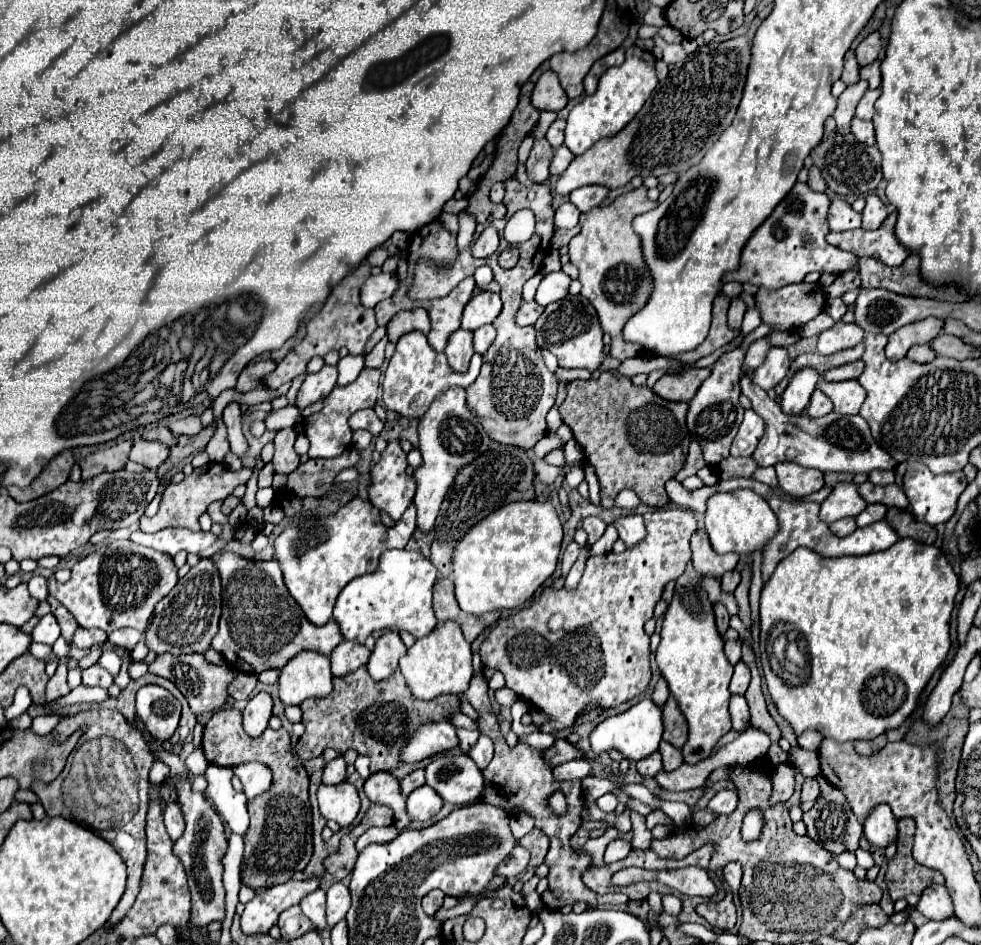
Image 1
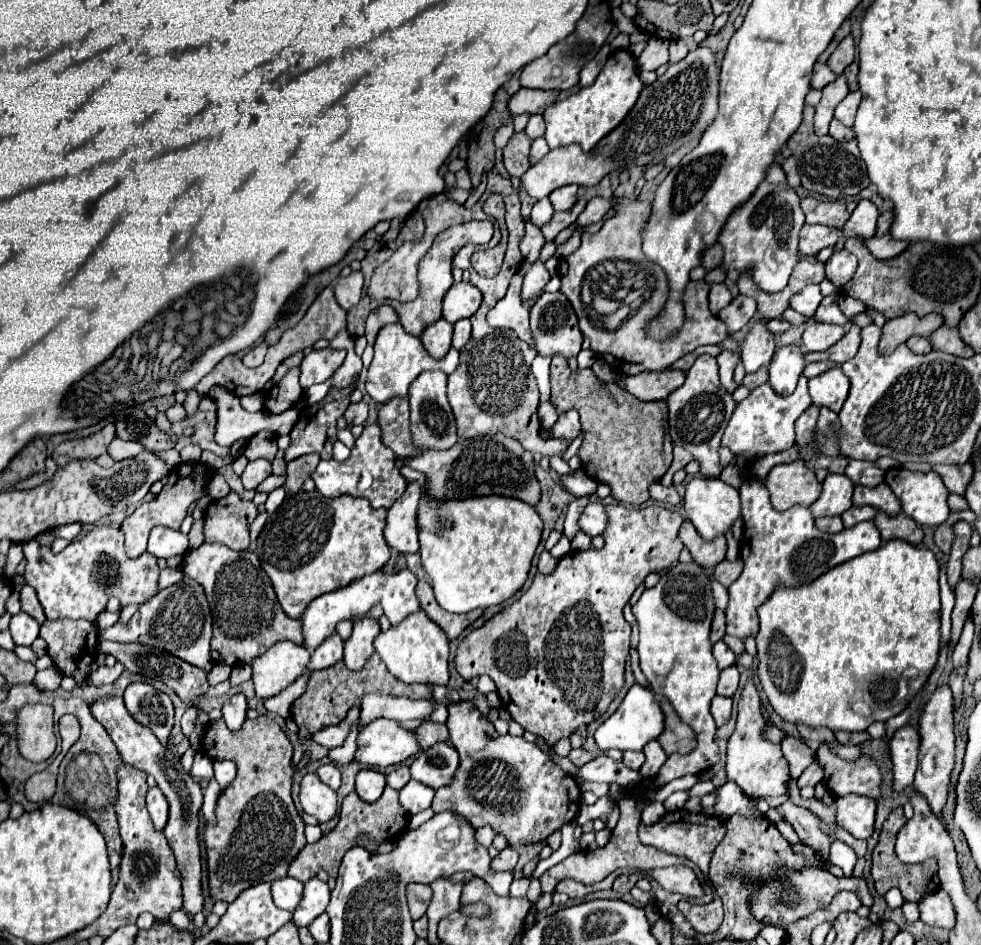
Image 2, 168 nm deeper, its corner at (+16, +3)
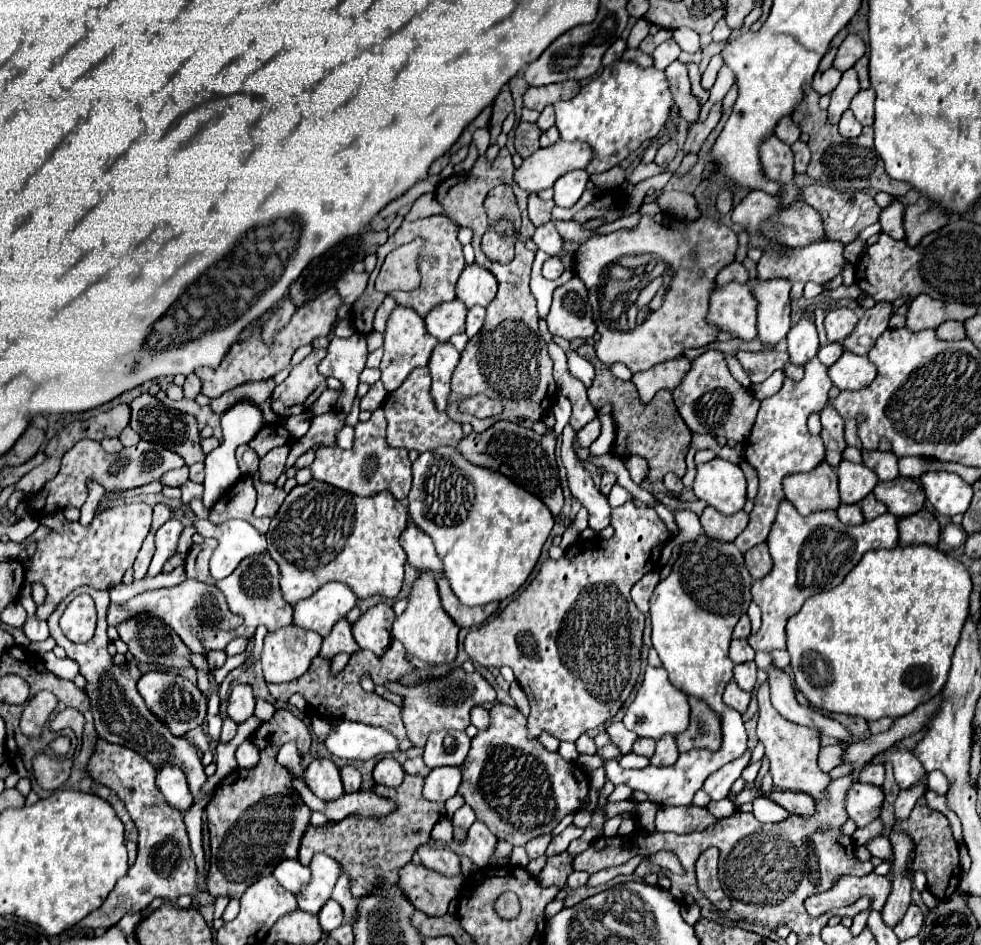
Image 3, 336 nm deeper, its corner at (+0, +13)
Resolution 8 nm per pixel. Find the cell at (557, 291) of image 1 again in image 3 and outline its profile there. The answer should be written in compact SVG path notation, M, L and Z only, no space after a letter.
M548 257L548 259L544 261L544 265L542 265L542 275L544 275L546 279L558 279L562 273L564 273L564 265L562 265L562 261L560 261L558 257Z

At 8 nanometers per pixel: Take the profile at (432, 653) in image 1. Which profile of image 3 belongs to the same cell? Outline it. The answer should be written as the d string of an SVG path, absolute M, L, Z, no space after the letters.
M430 571L420 573L418 579L412 583L406 611L400 617L396 617L392 625L394 639L398 639L406 647L406 651L416 655L418 659L432 665L440 665L440 663L454 661L456 647L458 647L458 631L460 627L454 625L454 621L446 615L446 611L440 605L434 573Z

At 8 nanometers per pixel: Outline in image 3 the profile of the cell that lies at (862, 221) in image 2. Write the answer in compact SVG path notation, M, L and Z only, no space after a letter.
M894 201L886 209L882 209L882 213L880 213L882 231L894 239L904 239L906 233L902 227L902 217L904 217L904 205L900 201Z

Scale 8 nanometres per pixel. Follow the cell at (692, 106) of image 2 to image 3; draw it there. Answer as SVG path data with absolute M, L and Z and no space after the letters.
M558 141L546 149L536 149L532 157L526 157L514 173L514 183L524 191L540 191L554 185L556 177L584 169L592 159L592 149L586 143Z

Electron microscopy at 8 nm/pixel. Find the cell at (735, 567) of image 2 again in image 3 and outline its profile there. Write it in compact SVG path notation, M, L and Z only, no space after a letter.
M762 543L762 545L752 547L746 553L746 565L748 565L748 569L750 569L754 579L760 579L766 573L770 573L772 571L772 557L768 553L768 545Z

